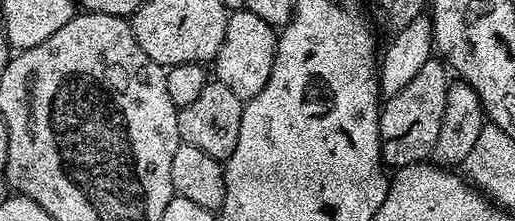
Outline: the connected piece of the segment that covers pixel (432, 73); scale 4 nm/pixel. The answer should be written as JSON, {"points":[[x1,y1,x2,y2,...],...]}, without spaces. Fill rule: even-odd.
{"points":[[433,58,421,66,421,71,398,94,382,101,379,113,379,141,383,162,391,170,407,170,424,163,434,153,437,133,445,118,445,98,449,83,449,68,442,59]]}

